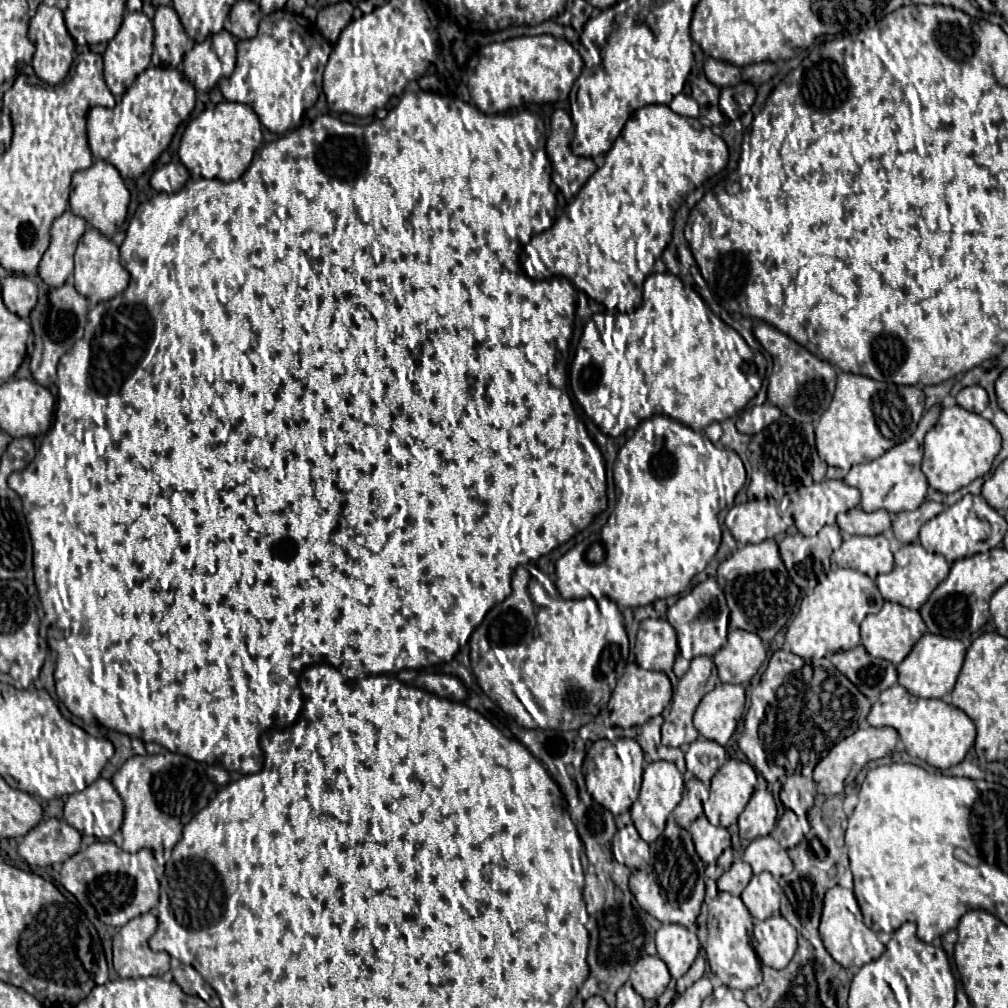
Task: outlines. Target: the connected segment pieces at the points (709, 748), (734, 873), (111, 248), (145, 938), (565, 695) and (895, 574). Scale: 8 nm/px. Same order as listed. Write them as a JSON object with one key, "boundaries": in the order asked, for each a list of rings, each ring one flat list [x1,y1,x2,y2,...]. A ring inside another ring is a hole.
{"boundaries":[[[697,738,695,742,689,744,685,752,685,764,687,770,701,780,703,784,709,784,713,774,727,762,723,746,717,742,711,742,707,738]],[[735,860,731,864,731,868,727,872,723,872,723,876,717,880,717,886,723,892,739,896,745,890,745,886,749,884,751,876,753,876,751,866,747,862,743,862,743,860]],[[87,228,75,250,75,288,89,302,105,302,121,294,129,284,129,272,119,264,119,248,95,228]],[[147,912,129,920,113,938,113,966,120,978,141,978,160,976,170,969,170,956,167,952,153,952,149,948,149,938,157,930,157,916]],[[534,564,519,566,513,572,511,588,513,588,511,596,507,596,501,604,493,606,481,623,487,624,489,639,486,628,481,626,469,638,471,672,479,686,483,688,483,692,523,728,539,726,543,730,577,730,599,714,599,710,609,702,611,692,617,684,619,678,617,670,609,668,609,672,605,672,601,666,601,658,603,662,619,662,623,648,629,646,623,616,617,605,607,597,599,600,591,596,583,599,569,598,577,600,563,600,550,577]],[[915,542,915,544,905,544,895,552,895,568,889,574,881,574,877,578,877,588,885,600,897,602,911,610,919,610,927,602,929,594,937,588,937,584,947,578,947,574,949,574,949,564,945,562,945,558,939,554,929,554,921,544]]]}

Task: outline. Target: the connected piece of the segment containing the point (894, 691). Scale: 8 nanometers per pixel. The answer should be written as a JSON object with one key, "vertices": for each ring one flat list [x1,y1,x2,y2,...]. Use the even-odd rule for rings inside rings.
{"vertices":[[899,684,881,692,879,700,871,706,867,722,871,726,895,728,905,746,905,752,909,756,921,758,929,766,935,766,939,770,947,770,947,768,959,764,975,742,975,724,971,722,971,718,965,712,961,712,959,708,955,708,943,700,917,698]]}

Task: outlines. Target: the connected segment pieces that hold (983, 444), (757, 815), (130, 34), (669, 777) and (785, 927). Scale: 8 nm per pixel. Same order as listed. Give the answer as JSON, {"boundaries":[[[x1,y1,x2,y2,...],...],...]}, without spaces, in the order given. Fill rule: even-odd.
{"boundaries":[[[951,406,951,408,943,408,937,424,925,434,925,452,923,452,923,462,921,462,921,470,927,478,927,484,943,494,949,492,957,492,963,486,969,486,975,478,985,476,991,470,991,464,995,460,995,456,1001,450,1001,436,997,432,997,428,985,420,983,416,975,414,975,412,967,412,965,408,959,406]],[[757,790,739,816,739,838,749,842,767,836,777,820,777,806,767,790]],[[127,12,115,38,108,43,103,53,104,80,115,96,121,96,135,78,151,64,153,52,153,22,143,12]],[[659,760,659,762,651,762,645,768,645,772,643,772,643,784,641,784,641,794,639,794,639,798,631,806,631,818,635,822,637,832,641,834,641,838,645,842,655,842,657,840,657,836,665,828,667,816,679,804,681,794,683,794,683,776,681,776,681,772,677,770,677,766,673,762]],[[783,916,755,922,753,948,765,966,785,968,797,950,797,932]]]}

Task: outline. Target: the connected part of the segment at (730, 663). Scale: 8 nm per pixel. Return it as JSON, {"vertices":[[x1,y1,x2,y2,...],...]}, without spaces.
{"vertices":[[731,630,727,644,713,656,721,682,749,684,767,658,759,636,743,630]]}

